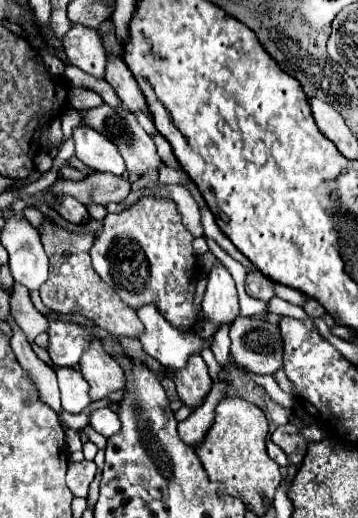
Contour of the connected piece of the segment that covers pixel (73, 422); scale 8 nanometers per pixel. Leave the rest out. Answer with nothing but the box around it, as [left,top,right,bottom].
[62,399,112,431]

